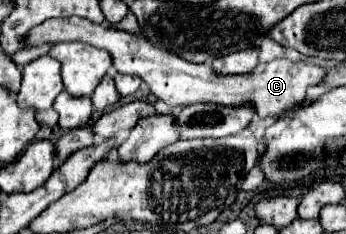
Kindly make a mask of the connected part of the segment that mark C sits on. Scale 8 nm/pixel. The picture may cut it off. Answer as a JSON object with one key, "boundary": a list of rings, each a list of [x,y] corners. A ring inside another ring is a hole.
{"boundary":[[[68,16],[68,18],[60,18],[60,20],[46,20],[44,24],[32,28],[32,32],[28,32],[28,46],[36,46],[36,44],[44,44],[44,42],[58,44],[58,42],[68,42],[68,40],[78,40],[78,42],[108,50],[112,54],[114,68],[120,74],[140,76],[150,86],[150,90],[156,94],[156,98],[164,100],[168,106],[186,106],[186,104],[196,104],[196,102],[214,102],[214,104],[224,104],[224,106],[236,106],[236,104],[244,104],[244,102],[252,100],[256,106],[256,114],[260,118],[266,118],[266,116],[276,118],[276,116],[304,104],[306,90],[310,86],[318,86],[326,78],[326,68],[312,64],[312,62],[306,62],[306,60],[292,62],[288,58],[276,58],[276,60],[258,64],[248,74],[222,76],[222,74],[216,74],[210,64],[194,64],[194,62],[182,60],[176,54],[170,54],[166,50],[152,46],[144,36],[136,36],[136,34],[130,34],[124,30],[104,28],[104,26],[92,24],[90,20],[84,20],[78,16]]]}

